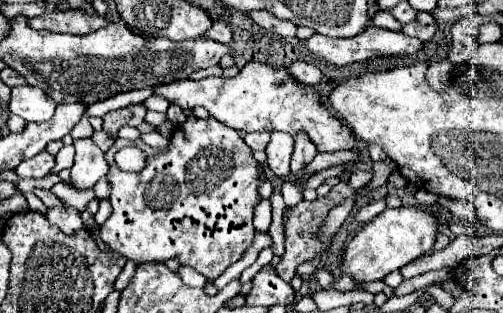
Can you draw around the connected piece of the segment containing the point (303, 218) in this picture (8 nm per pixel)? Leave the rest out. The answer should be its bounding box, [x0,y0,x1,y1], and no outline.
[276,182,352,284]

